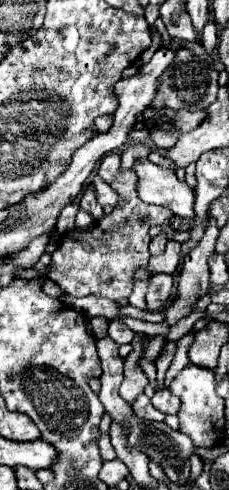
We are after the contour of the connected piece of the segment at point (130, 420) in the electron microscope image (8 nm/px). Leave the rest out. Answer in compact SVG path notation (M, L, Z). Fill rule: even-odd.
M102 338L96 342L98 344L98 356L102 360L102 390L100 390L100 402L104 404L106 412L112 416L112 420L116 424L122 426L122 430L126 432L126 442L132 448L142 450L144 454L164 454L160 460L170 464L178 474L184 472L184 468L188 466L188 460L194 456L194 442L182 434L180 430L172 430L166 422L154 422L154 420L138 420L138 416L134 416L134 410L130 404L126 404L126 400L120 398L118 394L118 386L122 382L122 374L124 374L124 360L118 356L118 346L114 344L114 340L110 338Z

